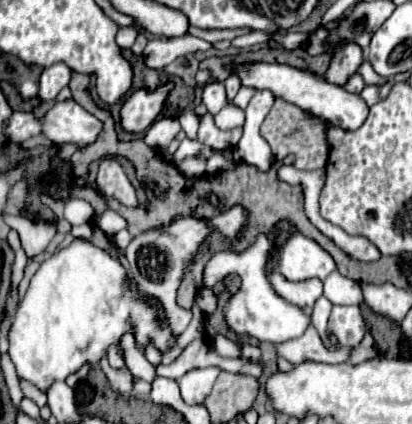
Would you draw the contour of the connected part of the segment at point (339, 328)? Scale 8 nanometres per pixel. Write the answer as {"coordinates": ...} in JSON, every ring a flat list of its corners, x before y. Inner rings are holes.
{"coordinates":[[333,306,329,330,335,334,339,346,357,346,367,334,359,306]]}

